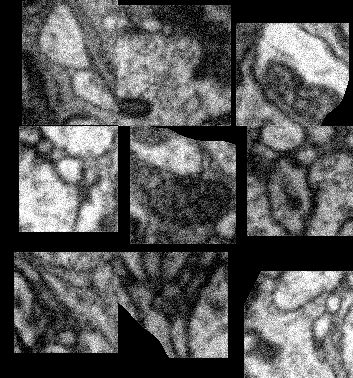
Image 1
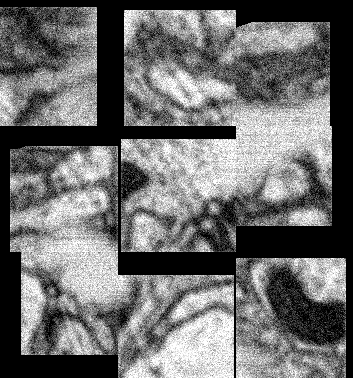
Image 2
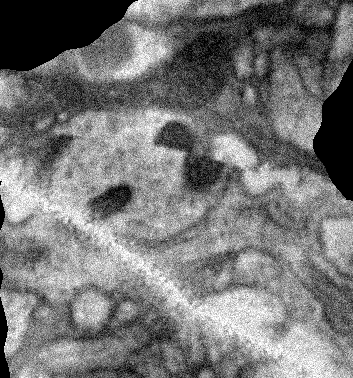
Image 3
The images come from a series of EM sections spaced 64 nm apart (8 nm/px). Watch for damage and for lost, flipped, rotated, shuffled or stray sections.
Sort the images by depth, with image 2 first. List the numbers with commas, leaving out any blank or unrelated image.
2, 3, 1

